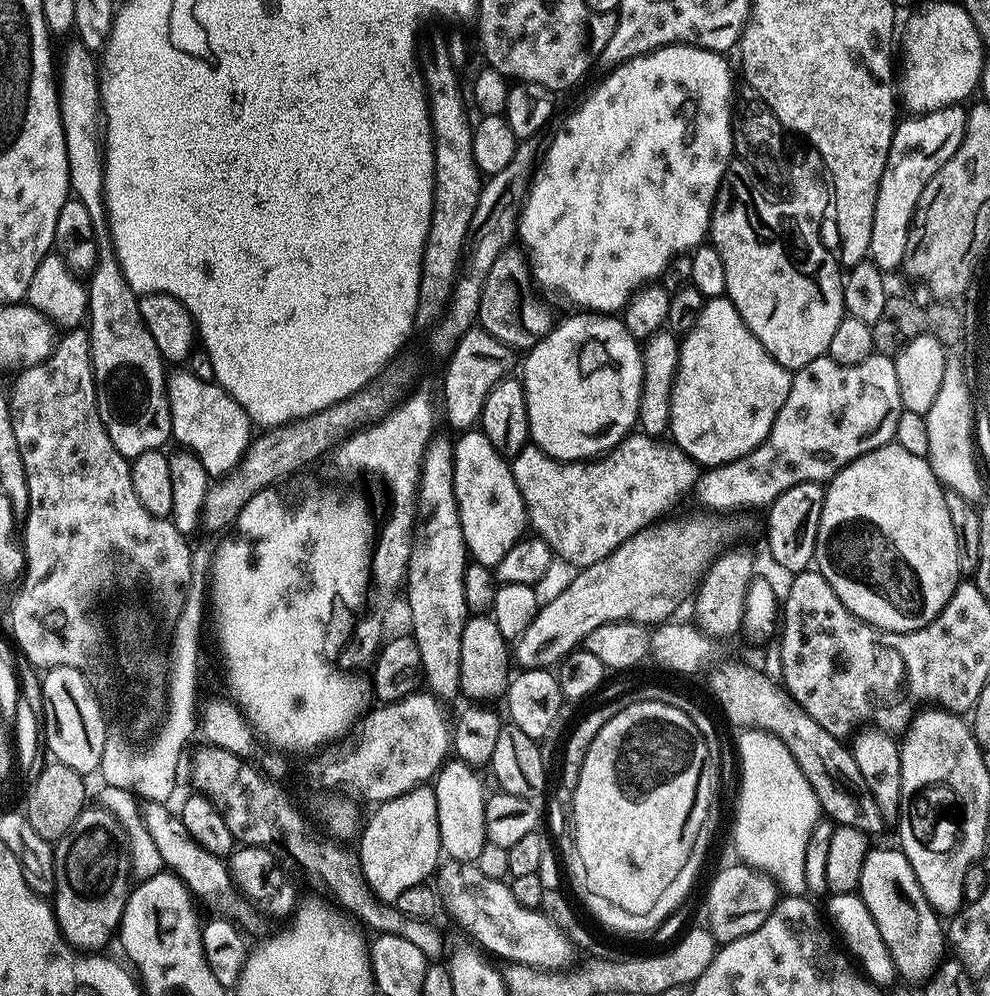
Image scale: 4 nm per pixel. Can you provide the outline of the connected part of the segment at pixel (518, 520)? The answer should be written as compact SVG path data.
M468 430L461 440L455 441L453 450L453 494L456 496L457 512L460 515L460 530L464 537L467 555L477 564L494 566L525 535L526 513L524 499L518 490L516 480L512 476L509 461L490 446L490 438L486 438L479 430Z

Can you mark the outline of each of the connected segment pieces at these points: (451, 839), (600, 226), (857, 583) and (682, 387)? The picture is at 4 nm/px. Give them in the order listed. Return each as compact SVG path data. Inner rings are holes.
M455 758L449 760L434 777L440 847L447 859L471 864L478 858L478 854L482 854L482 846L486 842L486 826L484 825L486 792L480 789L480 780L476 777L479 775L469 765L463 760Z
M678 44L675 45L674 50L660 50L660 60L658 58L654 58L652 55L649 55L647 58L637 58L631 63L627 64L621 64L619 68L615 69L614 71L611 71L608 76L604 80L604 84L600 84L597 86L596 89L592 92L592 97L589 98L588 101L585 102L584 105L581 106L580 110L575 114L574 117L571 118L569 124L568 124L568 132L562 132L559 134L557 140L554 139L551 141L550 147L548 149L547 155L545 157L545 160L543 161L542 168L544 166L544 173L537 175L535 177L534 183L531 185L531 192L528 195L528 199L524 203L523 212L519 215L519 221L518 221L518 236L521 240L524 239L523 247L527 249L527 251L530 253L532 251L531 259L535 261L536 265L535 267L539 271L539 274L541 277L543 277L543 280L546 281L552 281L553 284L563 285L566 286L566 294L568 295L569 301L572 301L575 305L576 303L581 304L581 309L584 310L591 310L593 313L596 314L616 314L623 309L624 305L628 303L629 296L632 295L633 292L636 291L637 288L655 281L657 279L656 276L659 274L660 271L663 270L664 267L667 266L668 263L671 262L672 256L676 255L678 252L682 252L685 250L691 250L703 243L705 243L706 237L709 235L710 232L710 221L712 218L712 201L716 198L716 192L718 189L720 189L720 185L723 181L725 171L730 163L730 157L733 155L734 152L734 128L732 132L732 128L730 125L728 125L728 103L732 100L732 72L730 69L728 69L728 64L726 61L723 60L723 55L710 52L707 48L693 48L691 44ZM631 70L632 78L632 92L628 94L628 71ZM638 70L642 70L646 76L642 78L642 80L646 80L646 84L650 84L650 70L662 80L662 76L664 76L664 86L662 86L662 82L658 82L660 86L654 90L652 88L652 96L648 96L650 94L650 90L642 96L642 94L638 94L640 90L638 90Z
M893 442L891 444L883 444L880 448L875 448L866 454L862 454L857 460L850 461L838 475L827 481L821 514L822 518L818 522L816 536L815 571L820 572L822 578L826 578L826 582L830 582L834 594L838 594L838 598L843 604L865 624L872 625L873 629L880 632L881 630L884 632L901 632L901 634L917 632L928 624L933 624L940 616L940 613L943 612L944 607L950 604L952 596L956 593L956 585L961 583L962 580L960 540L956 537L954 522L950 518L946 488L935 476L934 470L931 469L927 459L921 453L919 456L918 453L911 452L908 448L903 448L899 442Z
M727 295L713 296L703 301L703 304L696 313L696 320L693 322L692 328L683 333L678 347L680 357L678 357L678 364L676 366L676 377L672 382L672 397L669 400L670 414L668 415L670 436L673 436L671 439L674 441L675 447L681 448L691 460L696 461L697 465L700 466L728 464L731 460L737 460L738 457L747 456L749 452L753 452L770 434L770 430L774 426L774 418L778 414L778 410L782 410L782 402L786 402L786 394L790 394L793 373L789 369L782 367L766 351L762 346L762 342L758 342L758 338L754 338L754 334L749 330L742 318L742 314L732 305Z

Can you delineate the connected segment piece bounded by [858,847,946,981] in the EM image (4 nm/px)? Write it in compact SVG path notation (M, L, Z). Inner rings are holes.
M880 848L869 851L866 862L864 863L864 873L860 875L859 895L864 897L866 906L870 914L874 914L874 922L878 922L878 930L882 934L882 942L890 950L892 960L896 963L896 971L901 977L905 976L908 980L924 980L936 975L941 963L942 957L946 952L946 936L936 925L937 917L931 908L928 907L928 900L922 894L918 886L918 878L910 866L910 862L905 858L903 851L892 848Z

